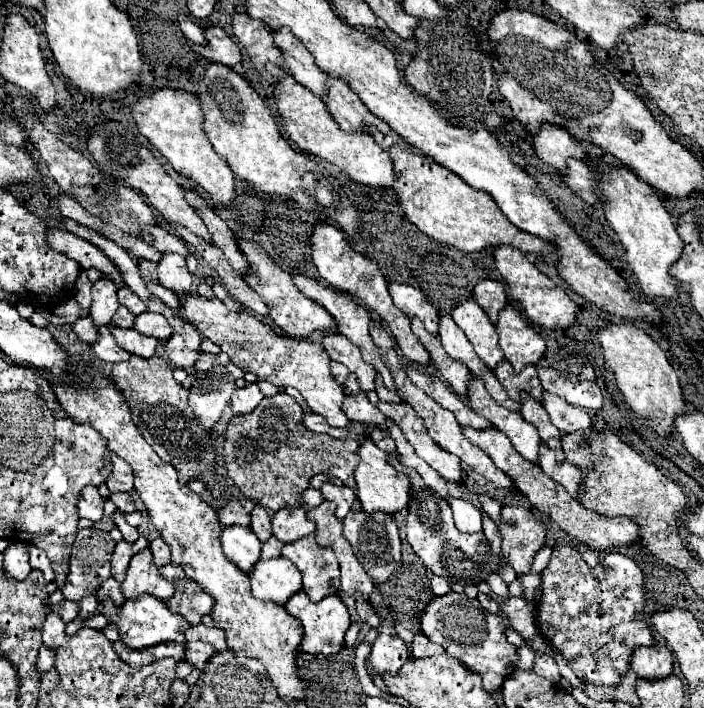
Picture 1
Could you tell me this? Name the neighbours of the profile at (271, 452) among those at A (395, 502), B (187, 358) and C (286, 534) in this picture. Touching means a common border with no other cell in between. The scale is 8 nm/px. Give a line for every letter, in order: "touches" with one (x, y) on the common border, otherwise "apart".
A: touches (359, 460)
B: apart
C: touches (285, 507)

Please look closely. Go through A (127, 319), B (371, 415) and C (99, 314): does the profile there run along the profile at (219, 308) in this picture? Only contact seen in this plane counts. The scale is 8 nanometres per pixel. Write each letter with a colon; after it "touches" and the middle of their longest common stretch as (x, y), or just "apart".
A: apart
B: touches (344, 410)
C: apart

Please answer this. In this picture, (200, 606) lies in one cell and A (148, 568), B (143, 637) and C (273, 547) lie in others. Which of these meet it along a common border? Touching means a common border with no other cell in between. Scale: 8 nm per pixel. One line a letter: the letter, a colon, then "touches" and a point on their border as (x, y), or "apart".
A: touches (168, 581)
B: touches (176, 613)
C: apart

